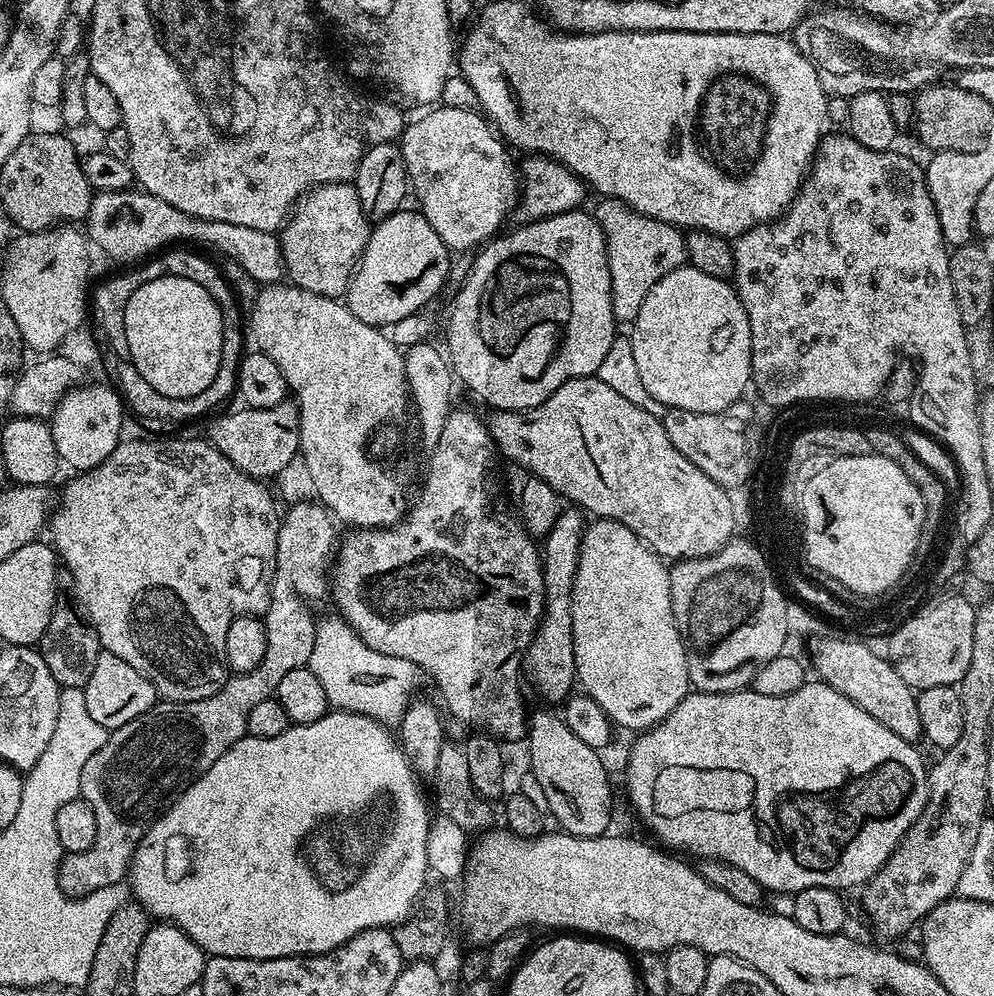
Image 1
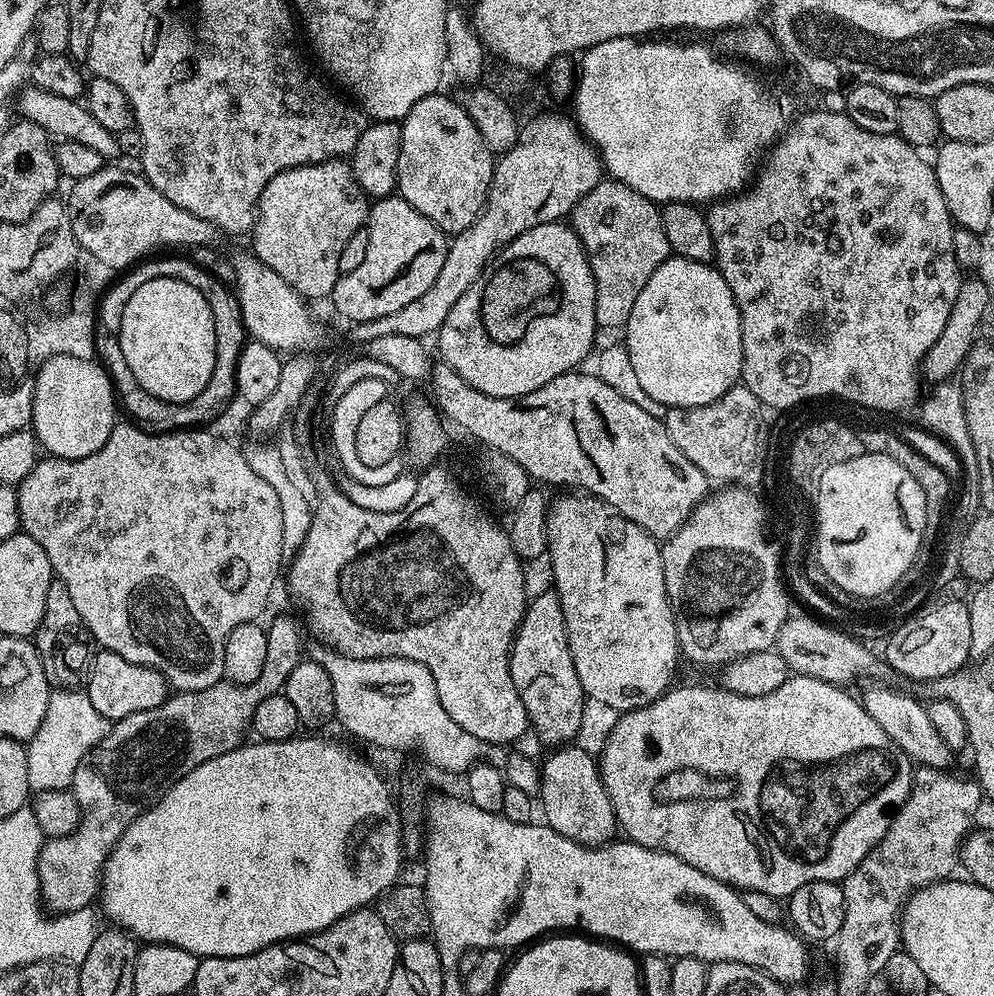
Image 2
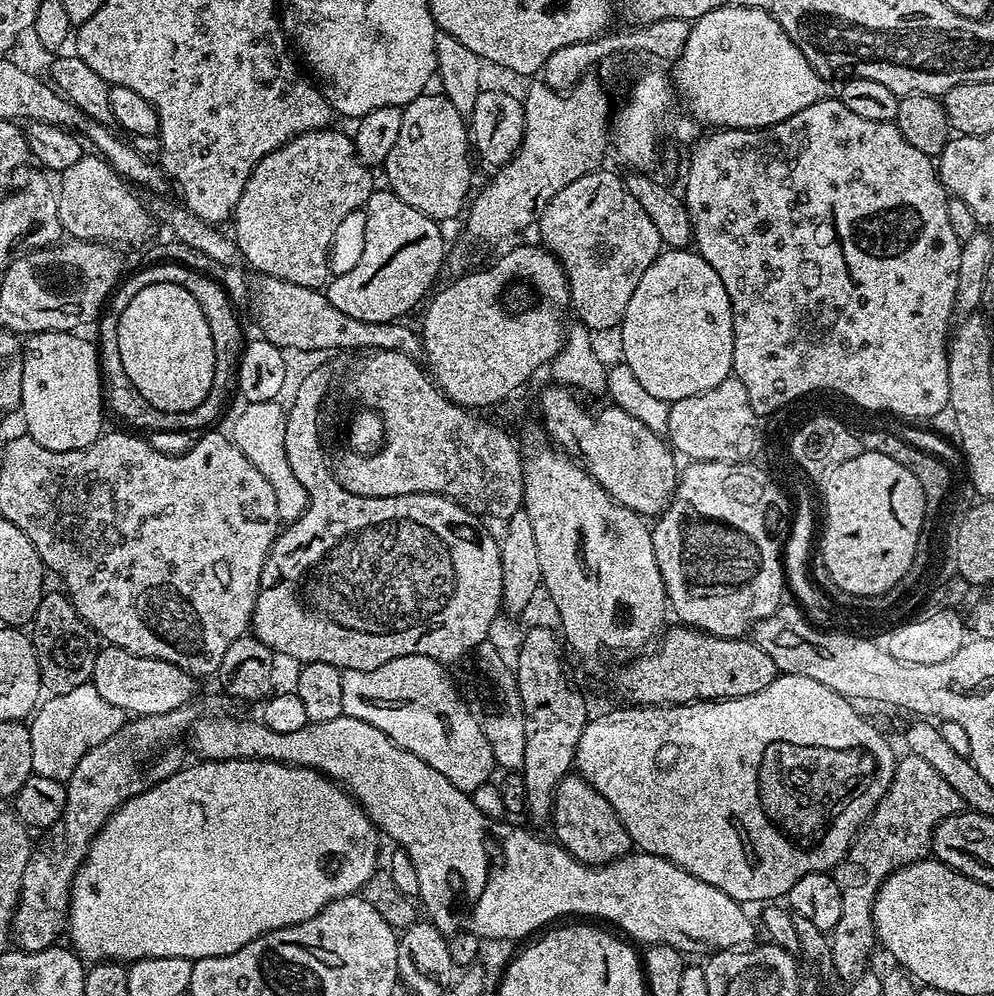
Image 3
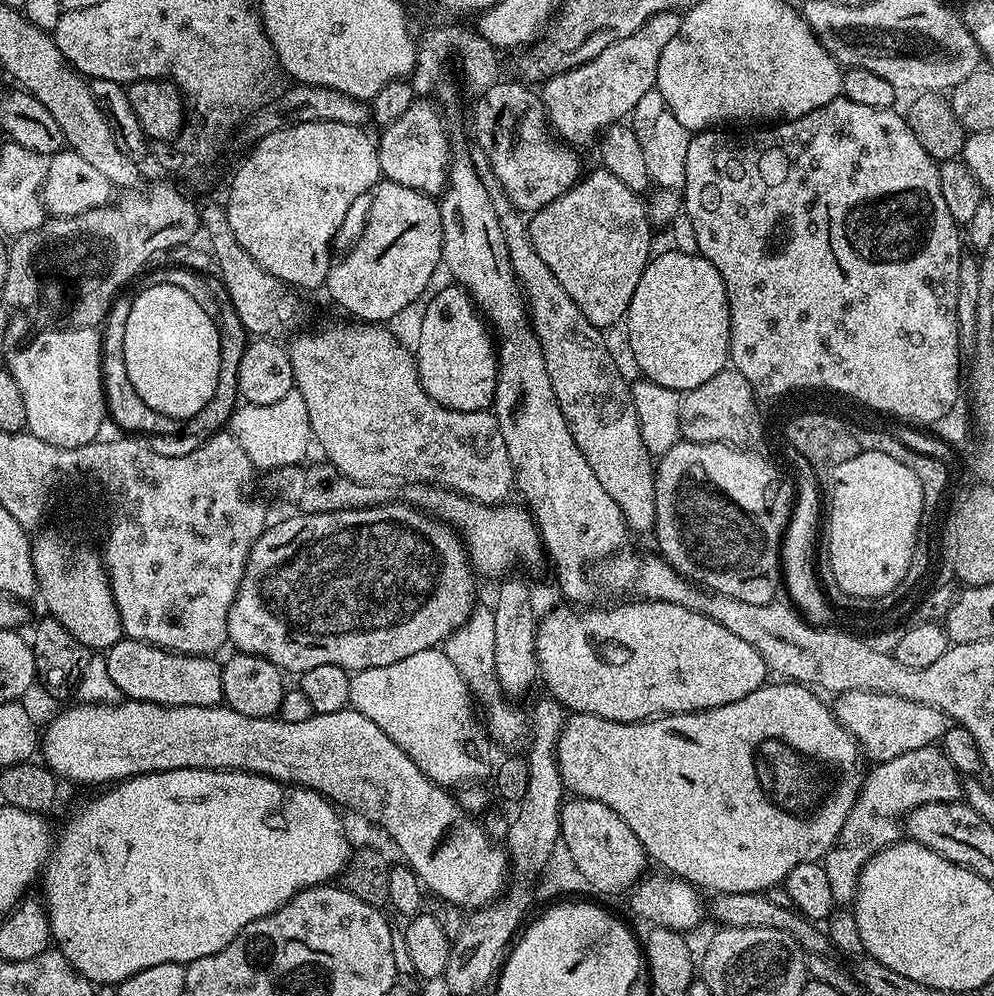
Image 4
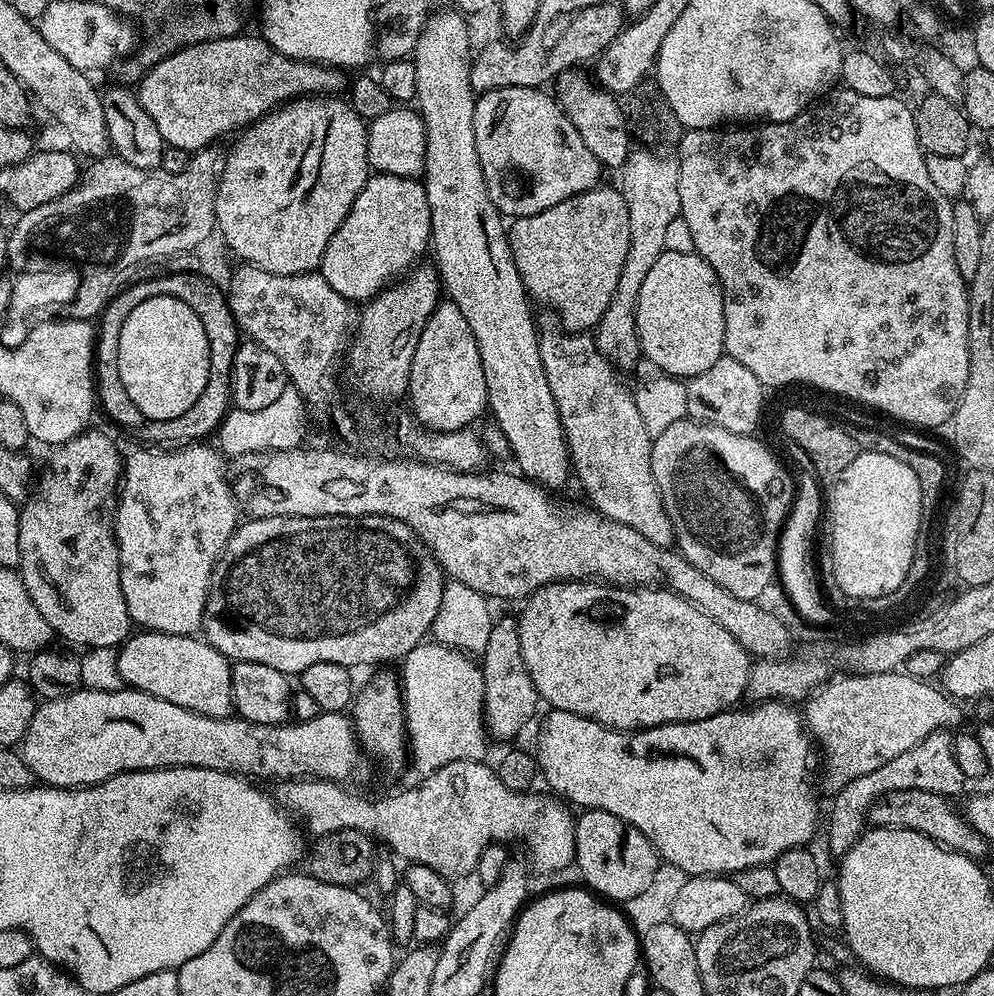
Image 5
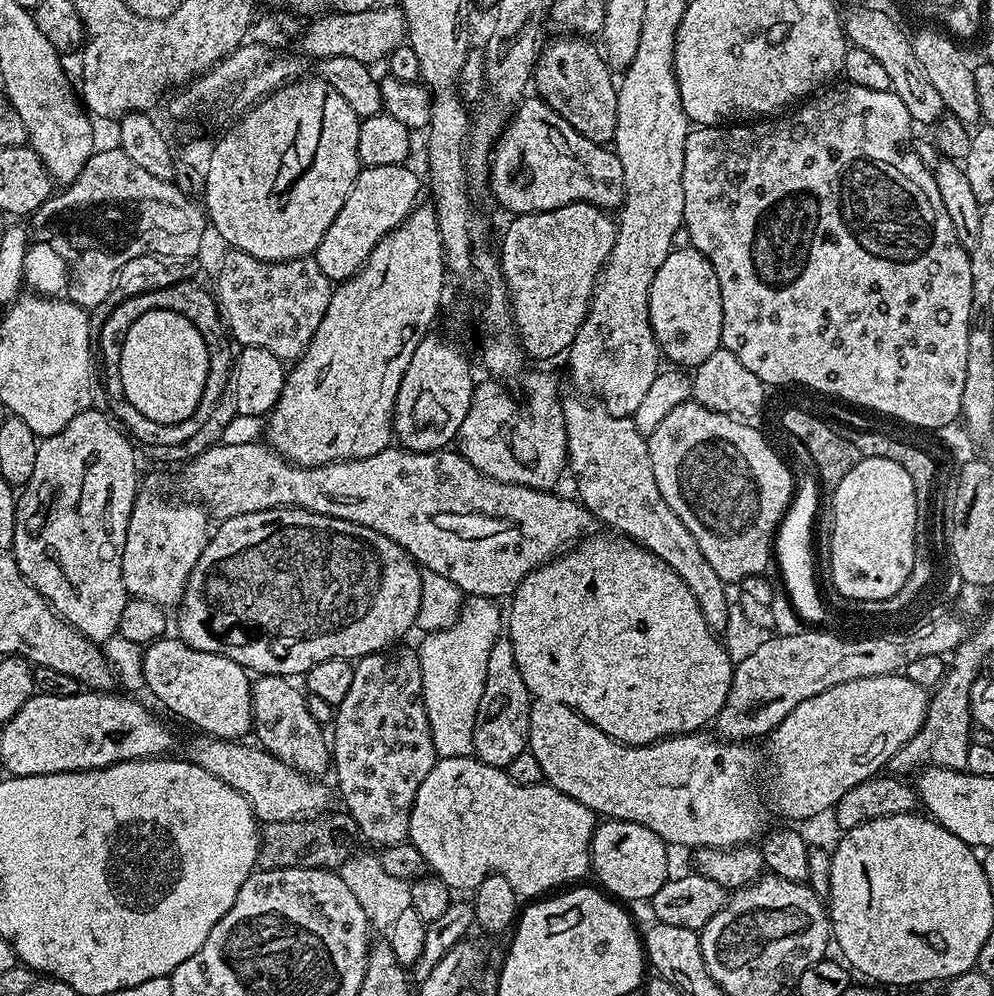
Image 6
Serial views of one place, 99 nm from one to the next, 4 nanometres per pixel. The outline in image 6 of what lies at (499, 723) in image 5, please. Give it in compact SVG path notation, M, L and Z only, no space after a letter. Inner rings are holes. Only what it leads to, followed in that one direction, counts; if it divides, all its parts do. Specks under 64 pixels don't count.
M507 638L496 640L486 662L486 686L482 690L482 702L474 726L472 751L476 759L495 768L507 769L518 754L525 752L528 747L528 715L532 706L526 682L522 682L522 674L518 674L514 662L514 646Z

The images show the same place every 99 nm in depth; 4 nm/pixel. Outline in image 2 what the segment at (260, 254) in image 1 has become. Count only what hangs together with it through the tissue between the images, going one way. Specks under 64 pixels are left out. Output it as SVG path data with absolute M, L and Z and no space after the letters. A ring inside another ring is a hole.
M105 166L90 176L75 181L71 185L72 193L66 196L66 207L72 219L74 238L81 249L94 254L103 265L115 270L128 270L137 262L151 257L155 248L168 248L164 250L184 250L180 248L192 248L199 250L205 246L215 245L218 229L206 218L198 218L198 214L190 214L190 210L182 210L170 202L149 180L145 180L139 171L127 172L124 168L111 168Z

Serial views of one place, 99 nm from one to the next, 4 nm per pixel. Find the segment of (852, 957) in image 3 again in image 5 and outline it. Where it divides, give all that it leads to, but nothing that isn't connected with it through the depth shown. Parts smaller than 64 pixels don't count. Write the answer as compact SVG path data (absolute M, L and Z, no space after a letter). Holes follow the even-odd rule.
M941 730L924 738L918 742L913 749L907 750L904 754L899 754L898 758L893 758L890 762L886 762L884 766L879 766L876 770L868 774L864 774L860 778L854 779L852 782L847 782L843 788L835 793L836 801L832 804L832 817L827 817L826 828L828 824L828 848L837 858L843 858L857 840L864 835L866 825L869 823L868 812L872 809L877 800L883 800L885 796L889 796L892 792L898 790L930 790L939 796L947 796L956 798L956 795L966 787L966 781L962 770L958 770L958 762L954 762L954 750L952 749L953 733L948 730Z

